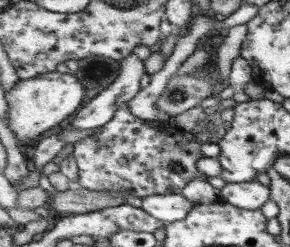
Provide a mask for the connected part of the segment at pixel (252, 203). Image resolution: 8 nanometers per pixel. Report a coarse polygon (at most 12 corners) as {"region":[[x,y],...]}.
{"region":[[263,183],[226,184],[222,199],[241,209],[261,209],[271,199]]}

